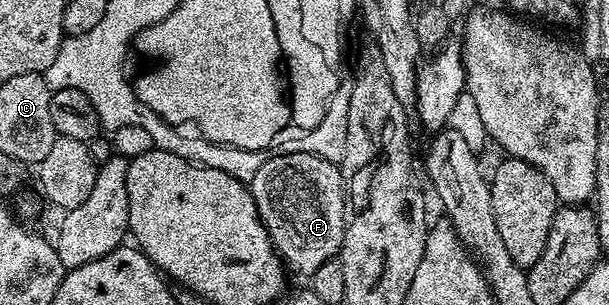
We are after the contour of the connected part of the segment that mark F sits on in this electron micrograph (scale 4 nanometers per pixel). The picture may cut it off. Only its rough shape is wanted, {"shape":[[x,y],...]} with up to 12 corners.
{"shape":[[309,152],[262,162],[250,181],[289,273],[339,253],[344,179]]}

